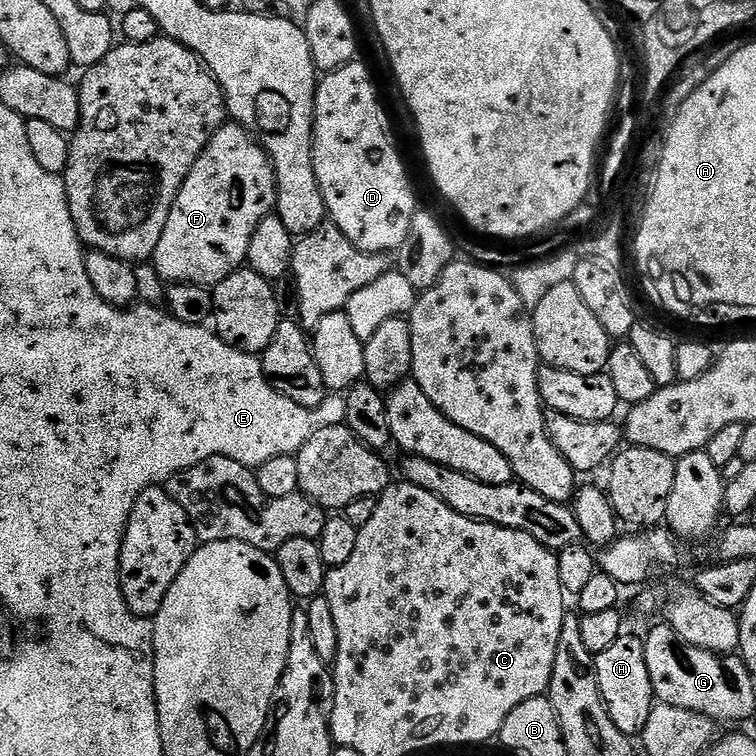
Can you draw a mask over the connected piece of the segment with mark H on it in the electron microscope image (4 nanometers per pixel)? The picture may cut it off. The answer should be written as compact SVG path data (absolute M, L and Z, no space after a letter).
M639 635L620 636L614 646L609 646L608 649L602 650L602 654L594 657L594 667L596 685L610 714L610 722L614 722L614 726L618 726L618 730L622 730L622 734L629 738L639 737L650 719L650 710L658 703L654 686L650 682L650 670L646 670L643 639Z

